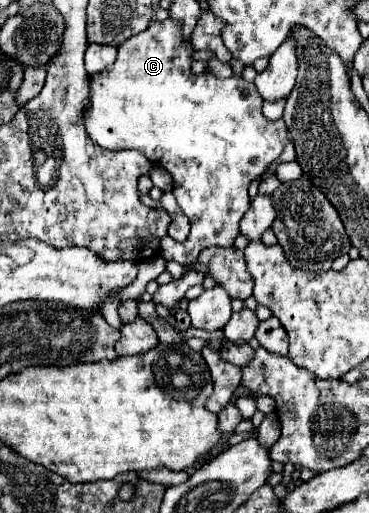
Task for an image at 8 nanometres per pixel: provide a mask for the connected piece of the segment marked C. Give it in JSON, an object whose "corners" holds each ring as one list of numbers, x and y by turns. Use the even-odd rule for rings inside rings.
{"corners":[[172,17,152,21,146,31,118,47,114,65,90,77,90,97,82,113,84,127,98,147,106,151,140,149,152,163,162,165,174,177,174,197,188,215,192,231,184,245,170,236,163,237,160,254,167,261,181,265,196,263,199,252,206,247,234,245,240,233,240,219,248,209,248,185,280,157,286,143,284,121,270,121,262,115,262,97,254,89,254,83,250,83,250,97,242,93,244,89,238,79,228,79,228,85,222,85,222,89,216,89,220,85,196,83,198,77,190,71,192,53,190,39,182,35,182,21]]}

